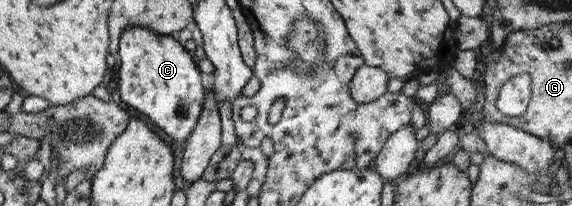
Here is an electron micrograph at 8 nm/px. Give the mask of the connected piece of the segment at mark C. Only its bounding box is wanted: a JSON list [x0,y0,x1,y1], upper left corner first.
[117,27,206,141]

